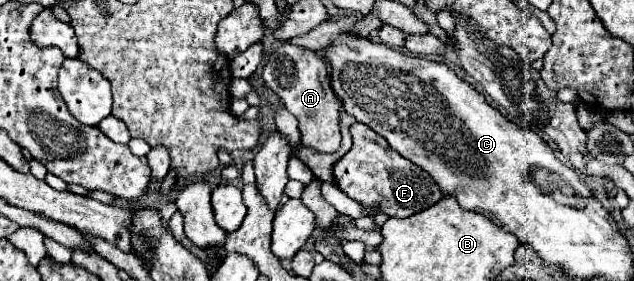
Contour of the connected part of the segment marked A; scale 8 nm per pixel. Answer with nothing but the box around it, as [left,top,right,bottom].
[263,43,341,153]

